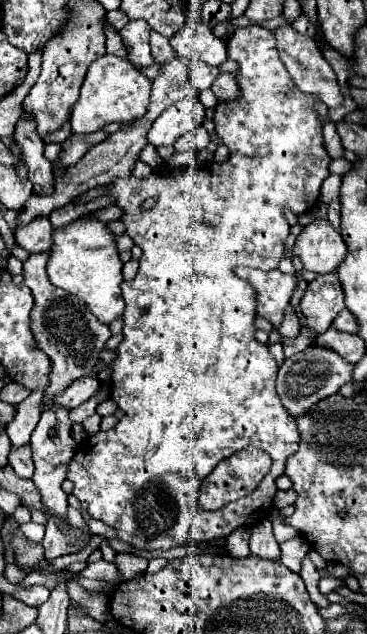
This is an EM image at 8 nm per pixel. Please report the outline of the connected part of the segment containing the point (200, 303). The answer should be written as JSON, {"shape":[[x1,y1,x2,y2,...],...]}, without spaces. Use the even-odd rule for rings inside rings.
{"shape":[[246,26,240,28,238,32,234,32,232,40,228,42,228,58,238,62,238,74,236,80,240,84,242,90,242,98,238,102,230,102,230,104,218,104,216,106,216,116,214,116,214,124,216,124,216,132,222,138,222,142,228,146,230,150,230,160,224,164,210,164,208,168,202,170,186,170,182,172,182,176,178,180,174,180,170,176,170,172,162,172,162,174,150,174,146,180,138,180,134,176,130,178,120,178,114,184,108,186,110,196,114,196,118,200,118,206,124,210,122,222,126,224,126,234,142,248,142,258,140,258,140,270,136,274,134,280,124,282,122,284,122,298,126,302,124,308,124,340,120,342,116,354,116,362,112,364,112,400,118,404,118,408,124,412,124,418,118,422,116,428,108,430,108,432,98,432,94,436,88,436,86,442,78,444,78,452,74,454,70,468,68,468,68,480,74,482,74,496,80,502,88,502,88,514,96,520,102,520,104,524,108,524,110,528,116,530,118,540,138,548,138,550,168,550,168,548,176,548,182,546,184,542,192,542,192,540,216,540,222,536,228,536,232,530,240,528,240,526,256,526,260,520,264,520,268,516,268,510,272,510,272,500,276,494,276,478,284,474,284,464,286,458,292,456,298,450,298,428,296,428,296,420,282,408,282,402,278,400,278,394,274,390,274,382,276,382,276,372,278,366,268,350,266,344,260,344,254,340,254,310,256,310,256,292,254,288,246,282,240,280,232,270,236,266,250,266,250,268,258,268,258,270,274,270,278,268,278,262,284,258,284,240,290,234,290,226,284,218,284,208,290,208,294,214,304,214,308,212,312,206,318,204,320,200,320,184,324,182,324,178,328,178,328,164,330,164,330,156,324,148,324,138,322,138,322,126,318,122,318,114,316,114,316,102,318,96,310,96,310,94,302,94,298,92,298,88,294,86,290,74,286,72,284,64,278,58,278,50,276,50,276,42,274,42,274,32,266,30,266,28,258,28,258,26],[146,198,156,198,156,206,152,210,144,210,142,202],[246,446,256,446,264,452,268,452,272,456,272,468,266,474,266,478,260,482,260,486,250,492,248,498,236,500,226,504,226,508,220,510,202,510,202,506,198,504,198,488,202,484,202,480,216,468,216,464,228,456,232,456,234,452,246,448]]}

